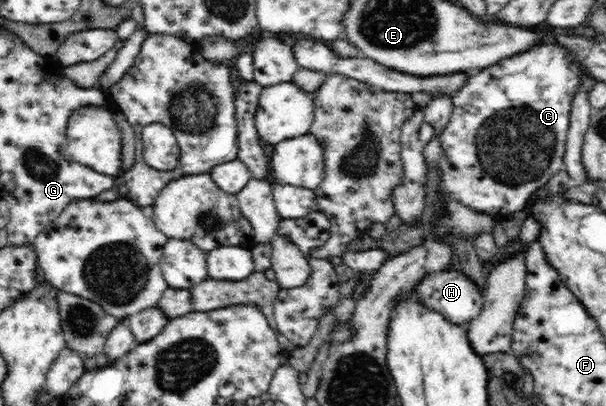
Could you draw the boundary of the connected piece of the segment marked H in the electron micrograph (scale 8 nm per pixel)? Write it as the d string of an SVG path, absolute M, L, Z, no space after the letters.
M458 267L444 269L442 272L428 273L416 286L414 293L425 311L440 314L452 326L465 326L477 318L483 309L483 291L479 289Z

